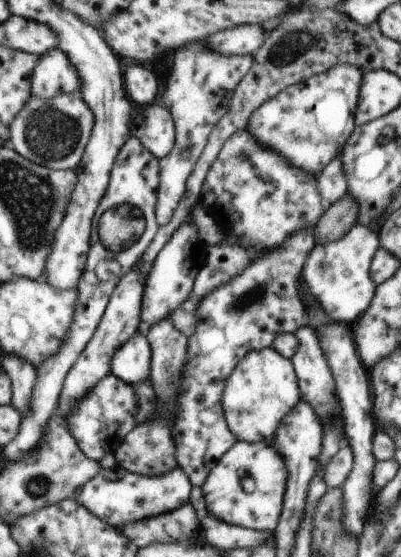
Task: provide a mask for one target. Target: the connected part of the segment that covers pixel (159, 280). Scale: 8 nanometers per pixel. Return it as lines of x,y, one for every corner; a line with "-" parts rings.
190,218
184,220
166,245
158,252
149,274
145,279
144,293
142,296
140,323
137,331
146,336
149,329
156,322
166,320
171,313
184,303
193,288
194,280
204,263
204,256
208,243
199,236
198,226

